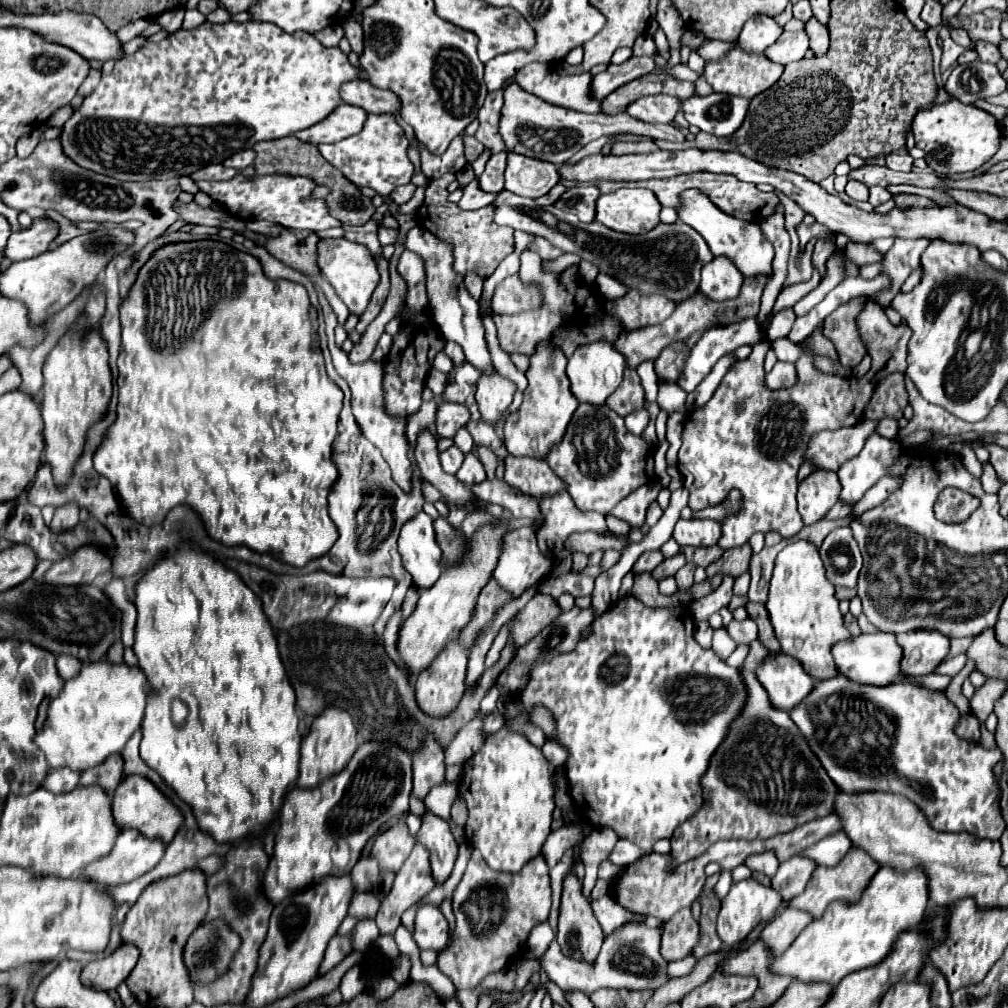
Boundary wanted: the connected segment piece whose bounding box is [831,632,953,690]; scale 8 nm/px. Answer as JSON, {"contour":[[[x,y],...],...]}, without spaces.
{"contour":[[[873,632],[873,634],[859,634],[857,638],[847,638],[843,642],[837,642],[831,648],[831,654],[835,658],[835,664],[839,666],[839,674],[851,678],[853,682],[859,684],[873,684],[873,686],[887,686],[887,684],[895,684],[895,682],[915,682],[919,686],[927,686],[931,690],[945,690],[951,684],[951,676],[943,676],[943,674],[935,674],[935,678],[931,676],[921,676],[921,678],[913,678],[913,676],[903,676],[899,672],[899,658],[901,658],[901,646],[895,642],[895,634],[885,634],[885,632]]]}

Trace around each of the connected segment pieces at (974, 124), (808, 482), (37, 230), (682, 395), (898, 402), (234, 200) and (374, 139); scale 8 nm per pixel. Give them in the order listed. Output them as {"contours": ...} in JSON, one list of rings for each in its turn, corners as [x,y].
{"contours":[[[[955,98],[943,104],[935,104],[929,110],[919,110],[911,130],[917,148],[925,150],[927,164],[939,176],[953,176],[953,174],[977,170],[999,150],[999,140],[1001,140],[1001,126],[993,114],[973,104],[963,104]]],[[[815,470],[799,482],[797,502],[805,524],[821,520],[827,510],[839,500],[839,478],[837,472]]],[[[35,220],[31,228],[13,232],[5,246],[5,258],[11,262],[35,258],[43,252],[47,252],[51,240],[57,236],[59,226],[53,220]]],[[[671,382],[659,384],[657,404],[661,410],[665,410],[667,414],[673,414],[673,412],[685,414],[687,412],[685,402],[687,402],[687,392],[683,392],[677,384],[671,384]]],[[[895,372],[879,380],[875,394],[865,410],[865,418],[867,420],[883,420],[883,418],[899,420],[907,404],[909,404],[909,394],[905,390],[905,376],[901,372]]],[[[237,174],[227,182],[199,182],[197,186],[199,190],[207,192],[215,202],[225,204],[229,212],[241,220],[269,220],[273,224],[281,224],[291,230],[311,230],[311,232],[343,226],[339,220],[329,218],[327,202],[323,198],[313,196],[317,182],[311,178],[287,176],[287,174],[245,178],[243,174]]],[[[369,114],[363,130],[337,144],[319,144],[319,152],[337,170],[357,186],[369,186],[381,196],[389,196],[397,184],[407,184],[413,176],[413,164],[407,156],[407,138],[397,120],[389,114]]]]}

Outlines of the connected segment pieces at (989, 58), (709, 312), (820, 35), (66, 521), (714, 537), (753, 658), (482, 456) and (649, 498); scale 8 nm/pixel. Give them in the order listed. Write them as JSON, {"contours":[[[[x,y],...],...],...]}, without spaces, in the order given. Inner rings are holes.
{"contours":[[[[977,42],[975,44],[975,50],[979,54],[979,60],[983,62],[991,62],[991,64],[997,64],[1001,60],[1001,54],[999,54],[999,48],[995,44],[987,44],[987,42]]],[[[745,278],[741,294],[737,298],[733,298],[733,300],[727,300],[727,302],[711,302],[699,290],[689,300],[679,302],[675,312],[671,314],[671,318],[667,318],[665,322],[655,324],[655,326],[645,326],[643,330],[625,330],[625,332],[621,332],[619,340],[615,342],[615,348],[627,358],[627,364],[631,368],[637,368],[643,360],[657,358],[665,346],[669,346],[673,342],[679,342],[679,340],[687,340],[695,332],[705,332],[711,326],[739,322],[739,320],[743,320],[743,314],[759,314],[761,294],[763,294],[763,288],[765,288],[767,280],[769,278]]],[[[811,18],[807,24],[805,24],[805,32],[809,36],[809,44],[811,44],[811,50],[815,56],[823,56],[827,54],[829,50],[829,32],[825,26],[821,26],[815,18]]],[[[67,502],[67,504],[55,508],[55,516],[51,520],[51,530],[53,530],[53,534],[57,534],[57,532],[77,526],[77,522],[79,522],[79,506],[75,506],[75,502]]],[[[679,520],[673,538],[679,546],[713,546],[717,544],[721,526],[717,520]]],[[[758,639],[750,643],[750,650],[744,662],[744,668],[753,674],[759,667],[763,666],[763,660],[768,654],[767,650],[762,646]]],[[[475,448],[475,452],[477,452],[477,456],[479,456],[479,460],[485,464],[485,470],[487,470],[487,478],[489,480],[493,480],[495,478],[495,470],[497,470],[497,466],[499,466],[499,460],[497,460],[497,456],[489,450],[489,448]]],[[[647,482],[647,486],[639,486],[639,490],[623,498],[623,502],[619,502],[615,510],[611,510],[611,514],[627,520],[631,526],[641,526],[645,522],[647,506],[657,498],[659,490],[661,490],[661,482]]]]}

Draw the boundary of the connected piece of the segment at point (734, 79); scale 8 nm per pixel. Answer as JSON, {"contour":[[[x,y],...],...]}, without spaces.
{"contour":[[[733,48],[725,58],[715,60],[715,62],[707,62],[705,64],[705,80],[707,84],[711,84],[711,88],[715,92],[723,92],[723,94],[733,94],[733,96],[743,96],[747,100],[755,98],[755,94],[761,94],[763,90],[771,88],[783,74],[783,66],[771,62],[767,56],[763,54],[745,54],[739,48]]]}

